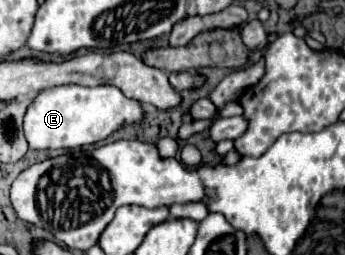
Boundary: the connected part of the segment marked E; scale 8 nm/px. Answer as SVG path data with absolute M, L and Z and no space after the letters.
M56 86L42 90L34 98L24 116L24 134L32 150L80 148L110 138L124 124L138 124L142 120L142 104L126 98L116 86Z

